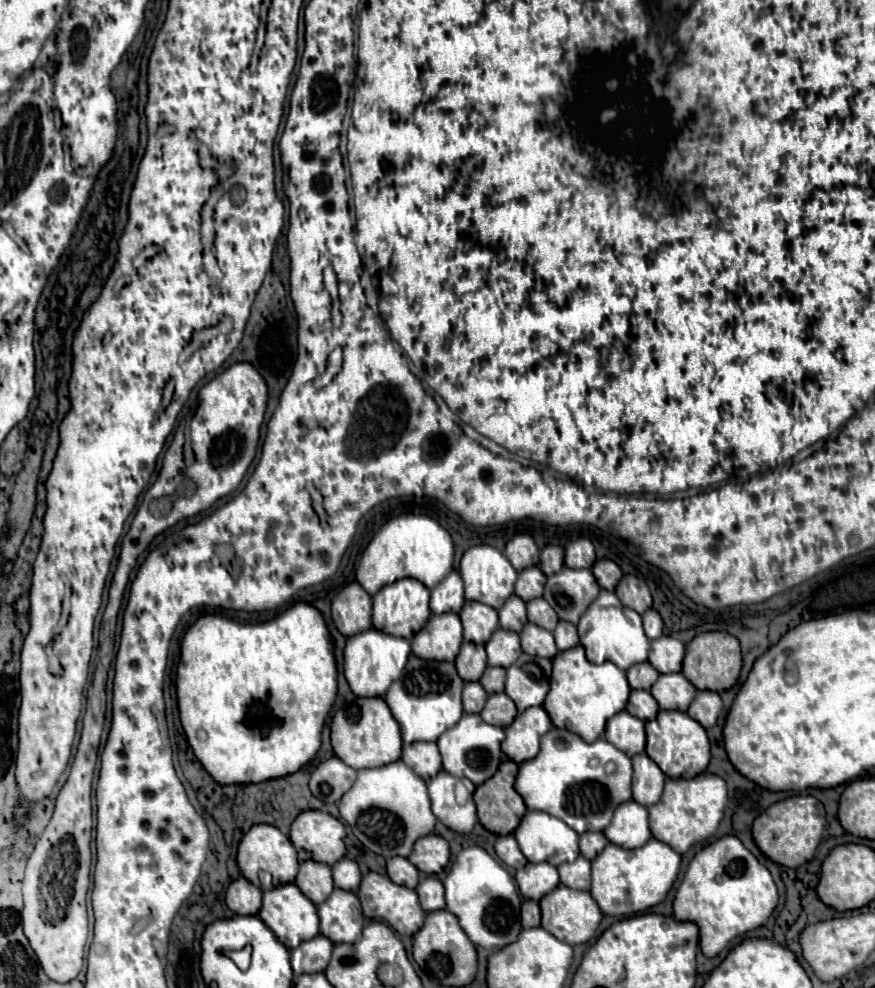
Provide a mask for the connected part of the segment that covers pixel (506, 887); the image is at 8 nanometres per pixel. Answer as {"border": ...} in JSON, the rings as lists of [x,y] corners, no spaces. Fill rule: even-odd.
{"border":[[[480,846],[464,848],[454,860],[444,880],[444,888],[446,888],[446,910],[458,918],[460,926],[464,928],[472,944],[482,948],[502,948],[518,938],[522,930],[520,926],[522,900],[510,874],[484,848]]]}

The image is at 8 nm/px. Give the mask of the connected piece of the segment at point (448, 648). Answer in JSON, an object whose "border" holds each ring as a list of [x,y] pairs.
{"border":[[[446,612],[442,616],[430,616],[426,628],[422,628],[422,632],[418,632],[418,636],[412,638],[412,654],[414,656],[422,656],[424,660],[450,660],[454,662],[458,650],[462,644],[462,624],[458,620],[458,614],[454,612]]]}

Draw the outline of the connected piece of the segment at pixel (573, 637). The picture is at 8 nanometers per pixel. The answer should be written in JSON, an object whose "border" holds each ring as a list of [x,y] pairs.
{"border":[[[560,620],[556,630],[554,630],[554,638],[556,638],[556,646],[558,650],[568,650],[572,646],[578,644],[578,632],[576,632],[576,626],[570,624],[570,622],[564,622]]]}

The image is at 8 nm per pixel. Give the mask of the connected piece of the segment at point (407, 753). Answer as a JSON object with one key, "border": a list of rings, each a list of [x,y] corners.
{"border":[[[414,742],[414,744],[404,746],[402,762],[410,770],[418,772],[418,776],[422,776],[422,780],[432,780],[442,770],[440,752],[434,742]]]}

